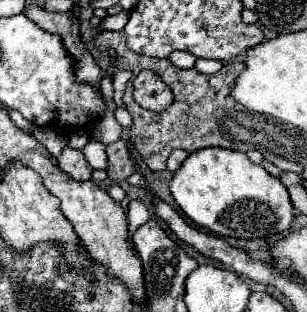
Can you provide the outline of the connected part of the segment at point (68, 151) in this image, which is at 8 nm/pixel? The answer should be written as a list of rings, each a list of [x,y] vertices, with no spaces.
[[[68,145],[62,149],[62,153],[58,157],[58,165],[60,165],[60,169],[64,169],[76,181],[88,181],[90,175],[92,175],[92,167],[84,159],[82,151],[72,149]]]

